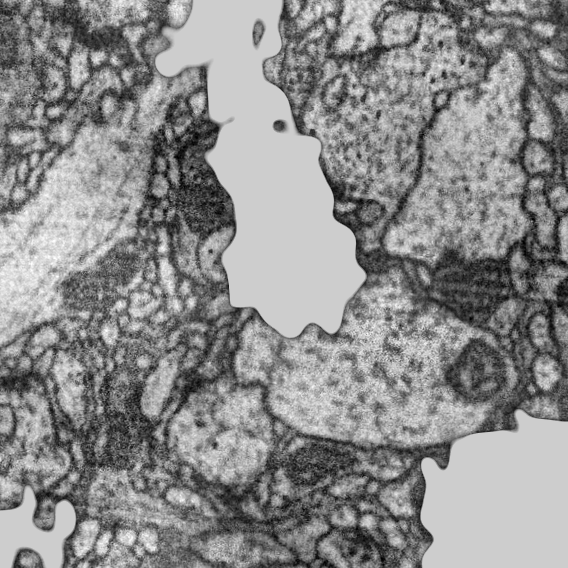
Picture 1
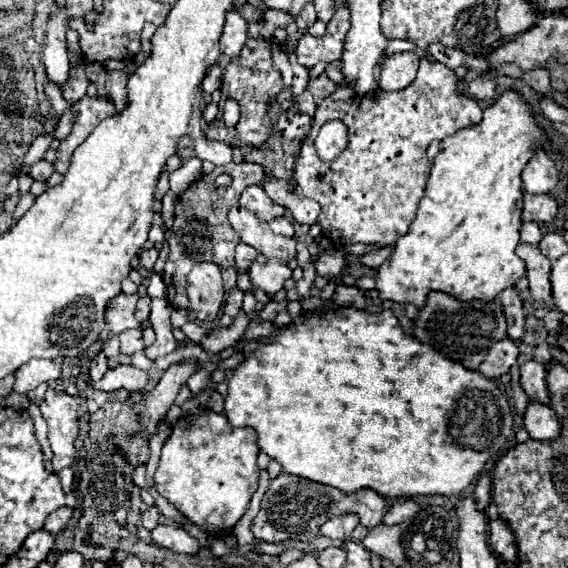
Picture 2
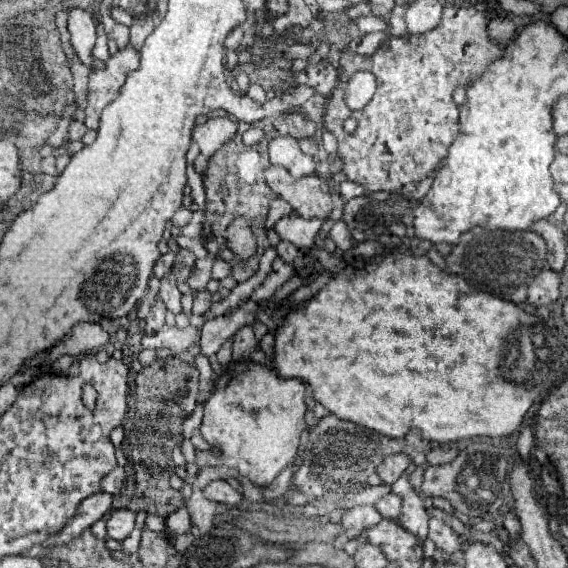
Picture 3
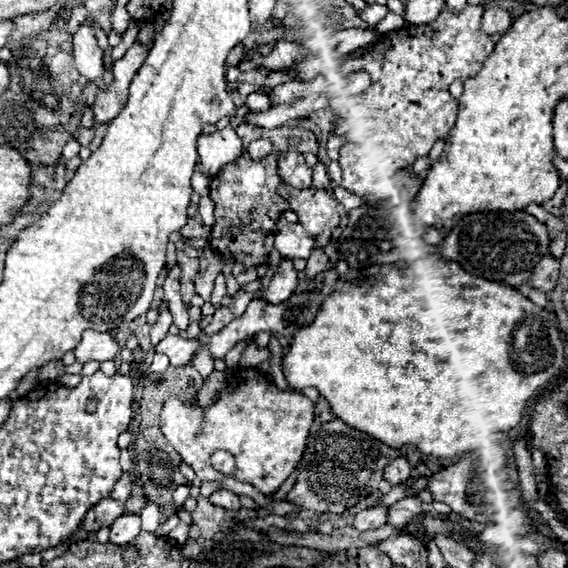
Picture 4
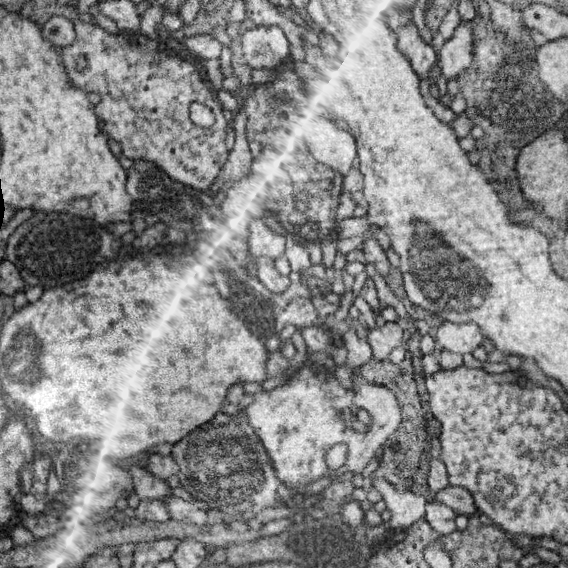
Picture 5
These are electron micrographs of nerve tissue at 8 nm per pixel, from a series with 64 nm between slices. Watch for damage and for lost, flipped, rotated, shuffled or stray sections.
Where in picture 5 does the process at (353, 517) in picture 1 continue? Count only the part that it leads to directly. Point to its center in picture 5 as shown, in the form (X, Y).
(153, 510)

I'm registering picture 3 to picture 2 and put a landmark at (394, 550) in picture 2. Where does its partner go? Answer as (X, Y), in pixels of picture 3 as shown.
(444, 493)

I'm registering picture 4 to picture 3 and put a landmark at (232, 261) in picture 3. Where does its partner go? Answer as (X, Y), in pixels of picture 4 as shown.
(235, 271)

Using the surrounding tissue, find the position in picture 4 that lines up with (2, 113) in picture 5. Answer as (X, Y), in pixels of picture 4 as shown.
(552, 103)

